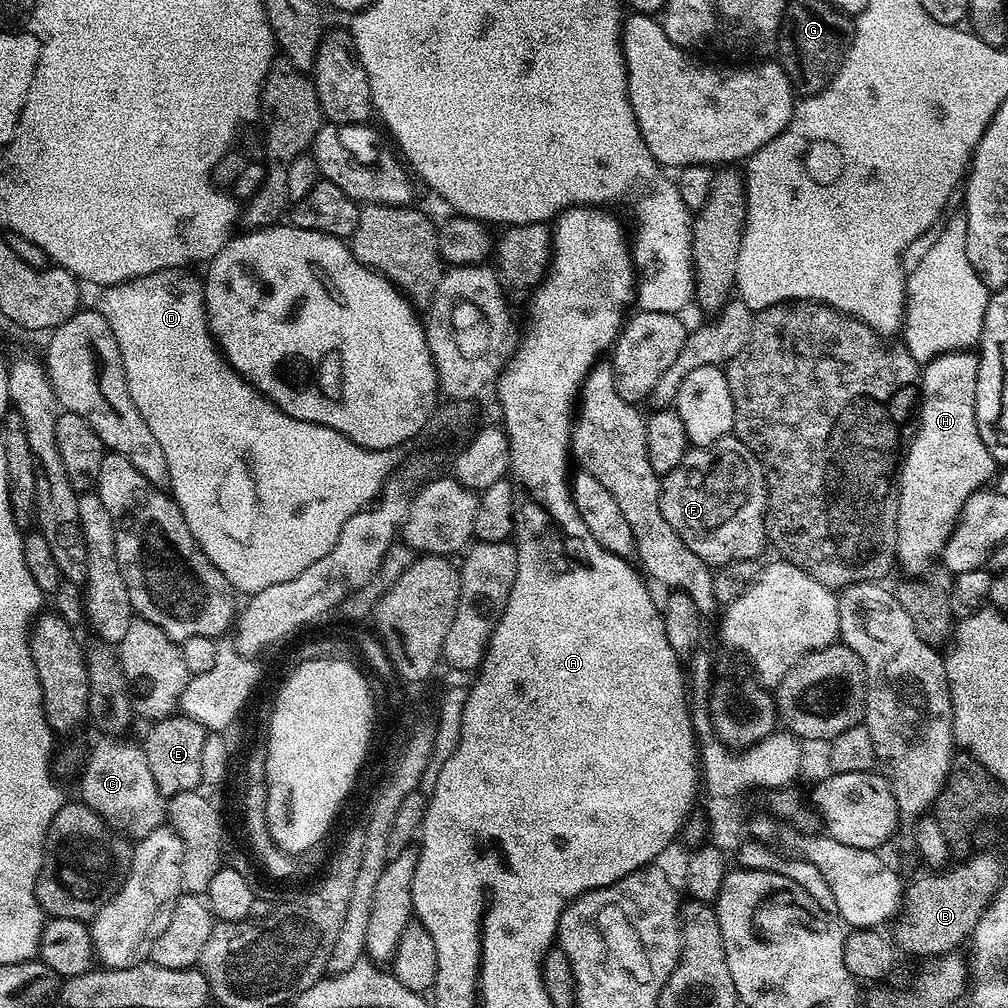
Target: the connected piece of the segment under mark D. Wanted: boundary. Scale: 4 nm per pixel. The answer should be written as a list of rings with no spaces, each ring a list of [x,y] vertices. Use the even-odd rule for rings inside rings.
[[[167,268],[105,288],[99,293],[101,296],[98,311],[106,318],[106,322],[110,322],[110,330],[114,330],[114,338],[122,354],[122,366],[126,374],[126,386],[130,390],[130,398],[134,398],[134,406],[138,406],[138,414],[146,418],[146,426],[150,426],[154,438],[158,438],[158,446],[162,446],[162,454],[166,454],[166,466],[170,470],[168,479],[170,495],[175,500],[178,510],[182,510],[182,518],[186,518],[186,526],[190,526],[190,534],[194,534],[194,542],[198,542],[206,558],[210,558],[210,562],[214,562],[214,566],[222,570],[222,574],[232,583],[237,593],[253,594],[265,590],[266,586],[274,586],[278,582],[290,582],[290,578],[298,578],[298,574],[302,574],[306,566],[318,562],[318,558],[326,558],[326,554],[334,550],[334,546],[340,540],[342,526],[346,526],[346,522],[354,518],[354,514],[369,507],[384,489],[384,484],[393,471],[393,453],[391,451],[375,452],[358,446],[330,426],[290,418],[290,414],[277,408],[253,384],[239,376],[228,365],[227,358],[221,354],[216,347],[216,341],[212,339],[212,332],[208,329],[204,286],[199,275],[191,276],[190,273],[191,271],[183,268]]]

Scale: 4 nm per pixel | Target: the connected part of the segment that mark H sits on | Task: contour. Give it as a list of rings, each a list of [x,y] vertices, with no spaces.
[[[972,350],[947,352],[923,365],[920,378],[918,423],[911,446],[900,467],[900,493],[896,519],[896,564],[904,567],[909,577],[915,578],[931,569],[943,553],[946,542],[956,525],[956,519],[966,506],[970,494],[981,491],[984,484],[997,475],[995,458],[986,450],[976,421],[976,391],[978,390],[979,355]]]

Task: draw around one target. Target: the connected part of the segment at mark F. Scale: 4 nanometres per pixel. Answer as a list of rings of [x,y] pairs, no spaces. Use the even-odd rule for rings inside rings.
[[[735,434],[723,436],[718,442],[714,442],[710,446],[689,447],[688,452],[682,458],[682,462],[678,462],[678,466],[667,472],[661,479],[660,505],[662,506],[662,518],[666,518],[666,522],[670,522],[670,526],[674,526],[678,538],[682,538],[682,542],[686,542],[686,546],[690,546],[690,550],[694,550],[694,554],[698,554],[698,558],[702,558],[709,566],[719,566],[739,560],[754,560],[761,555],[759,552],[763,550],[764,544],[766,548],[766,541],[768,540],[768,525],[766,523],[768,519],[768,487],[764,481],[762,466],[758,462],[758,458]]]

